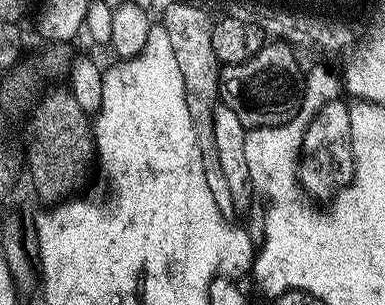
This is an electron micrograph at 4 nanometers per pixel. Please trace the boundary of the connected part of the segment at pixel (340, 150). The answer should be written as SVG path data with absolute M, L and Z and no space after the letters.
M343 98L331 99L314 113L314 117L304 130L304 140L300 146L298 174L301 186L311 196L335 196L353 180L354 157L352 155L352 118L350 106Z

